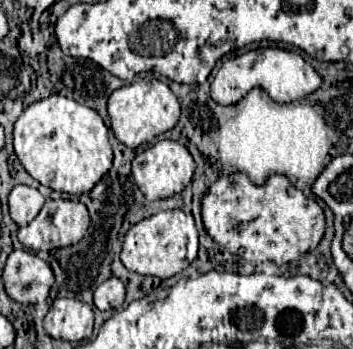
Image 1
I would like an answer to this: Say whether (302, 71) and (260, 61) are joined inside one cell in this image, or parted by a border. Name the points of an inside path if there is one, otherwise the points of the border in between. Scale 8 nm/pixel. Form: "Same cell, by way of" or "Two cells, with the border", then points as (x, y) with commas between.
Same cell, by way of (279, 72)

